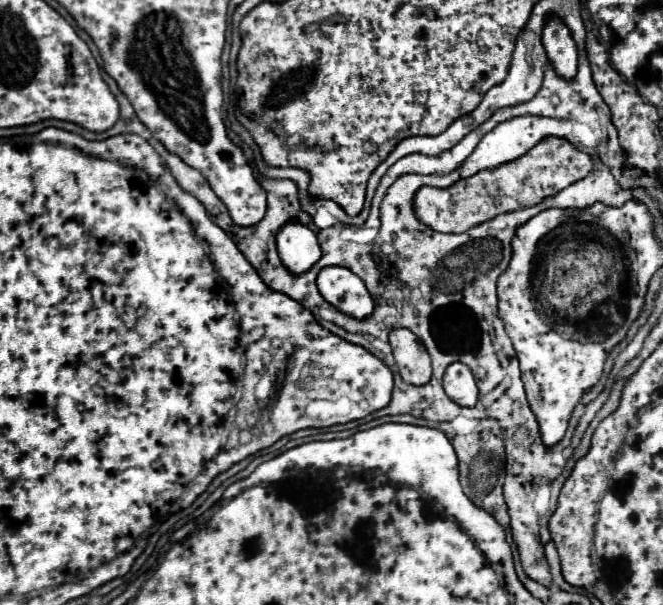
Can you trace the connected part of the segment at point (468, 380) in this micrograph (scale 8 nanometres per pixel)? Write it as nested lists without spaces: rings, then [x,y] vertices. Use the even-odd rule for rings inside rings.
[[[455,361],[445,369],[443,389],[455,403],[459,403],[463,407],[473,407],[479,397],[477,383],[473,379],[471,369],[467,365],[463,365],[461,361]]]

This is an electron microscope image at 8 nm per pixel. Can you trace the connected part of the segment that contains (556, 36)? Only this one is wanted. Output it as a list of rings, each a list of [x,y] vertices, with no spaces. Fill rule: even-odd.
[[[547,17],[543,25],[543,47],[561,77],[571,79],[577,73],[577,45],[561,17]]]

